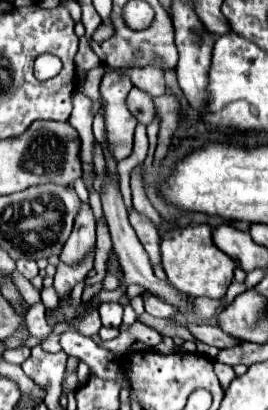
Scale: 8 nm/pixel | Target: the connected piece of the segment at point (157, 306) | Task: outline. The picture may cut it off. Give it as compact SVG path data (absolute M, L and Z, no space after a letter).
M144 293L144 307L146 307L146 313L154 315L154 317L174 317L176 315L176 307L166 303L164 299L160 299L158 295L152 295L152 293Z

